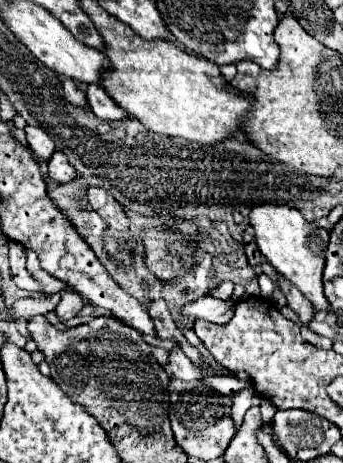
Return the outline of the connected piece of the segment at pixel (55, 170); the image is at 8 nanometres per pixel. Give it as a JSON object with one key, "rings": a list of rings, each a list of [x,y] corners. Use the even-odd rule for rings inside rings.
{"rings":[[[55,152],[49,160],[49,176],[59,184],[65,184],[65,182],[71,182],[77,174],[75,174],[75,168],[69,164],[67,156],[63,152]]]}

